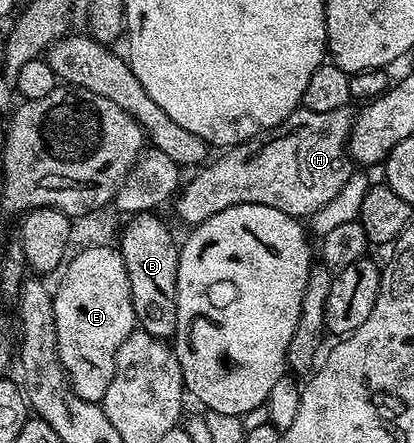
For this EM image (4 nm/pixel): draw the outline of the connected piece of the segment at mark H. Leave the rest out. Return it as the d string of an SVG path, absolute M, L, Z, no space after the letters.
M349 105L338 107L336 111L307 111L298 107L291 115L287 115L287 119L283 119L283 123L258 137L247 139L241 145L226 148L222 157L214 156L200 166L186 187L184 184L176 194L171 208L188 227L202 225L211 219L211 215L219 215L219 211L227 211L227 207L240 205L275 207L275 211L283 211L298 219L312 218L343 189L347 179L354 176L355 165L349 155L349 132L355 116L354 110L351 110Z

